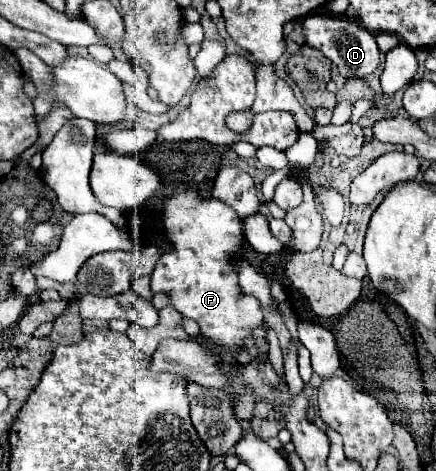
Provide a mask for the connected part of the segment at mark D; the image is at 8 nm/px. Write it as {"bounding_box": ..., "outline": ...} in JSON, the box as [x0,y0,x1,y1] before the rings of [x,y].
{"bounding_box":[303,16,381,80],"outline":[[[307,16],[303,22],[303,32],[305,32],[305,42],[317,50],[321,50],[325,54],[325,58],[329,58],[337,72],[343,78],[349,80],[363,80],[365,76],[373,74],[379,66],[379,58],[381,52],[375,44],[375,36],[367,30],[363,30],[357,22],[347,20],[347,18],[339,18],[339,16]]]}

